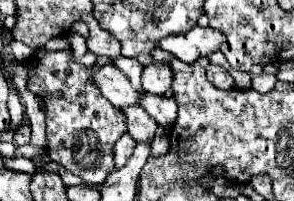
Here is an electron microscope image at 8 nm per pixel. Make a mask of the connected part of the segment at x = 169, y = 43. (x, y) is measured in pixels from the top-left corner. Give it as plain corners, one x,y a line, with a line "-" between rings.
194,26
194,30
188,30
186,34
176,34
176,36
166,36
158,46
172,56
176,56
182,62
196,62
196,58
206,56
214,50
218,50
224,42
224,34
212,28
200,28

